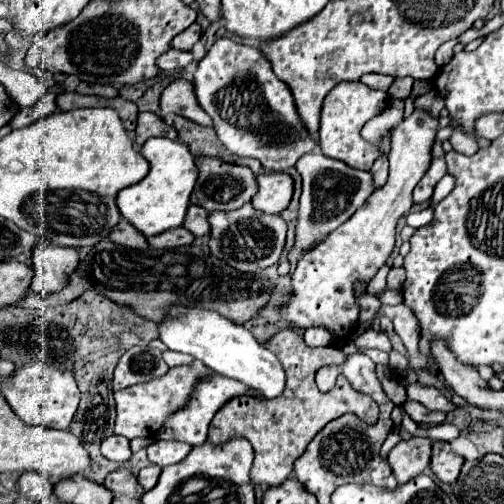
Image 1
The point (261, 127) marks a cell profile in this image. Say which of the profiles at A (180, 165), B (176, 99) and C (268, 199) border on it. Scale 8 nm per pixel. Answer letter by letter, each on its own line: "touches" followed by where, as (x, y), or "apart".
A: apart
B: touches (199, 102)
C: touches (276, 171)

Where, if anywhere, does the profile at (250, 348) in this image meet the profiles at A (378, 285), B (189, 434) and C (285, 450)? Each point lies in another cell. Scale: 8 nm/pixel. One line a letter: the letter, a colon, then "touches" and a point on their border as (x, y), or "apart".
A: apart
B: touches (239, 381)
C: touches (284, 372)

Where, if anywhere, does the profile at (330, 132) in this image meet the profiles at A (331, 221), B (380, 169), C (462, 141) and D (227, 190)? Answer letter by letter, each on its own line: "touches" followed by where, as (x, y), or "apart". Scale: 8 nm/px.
A: touches (342, 161)
B: touches (377, 157)
C: apart
D: apart

